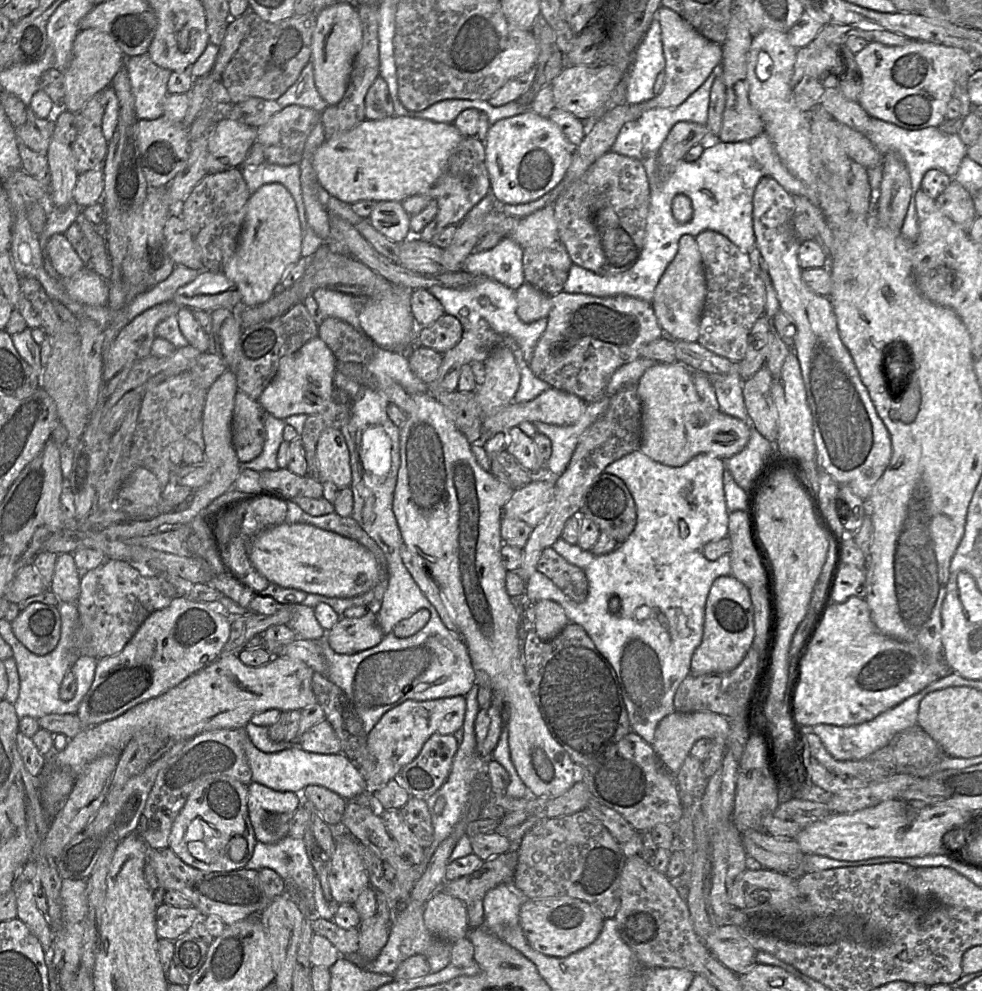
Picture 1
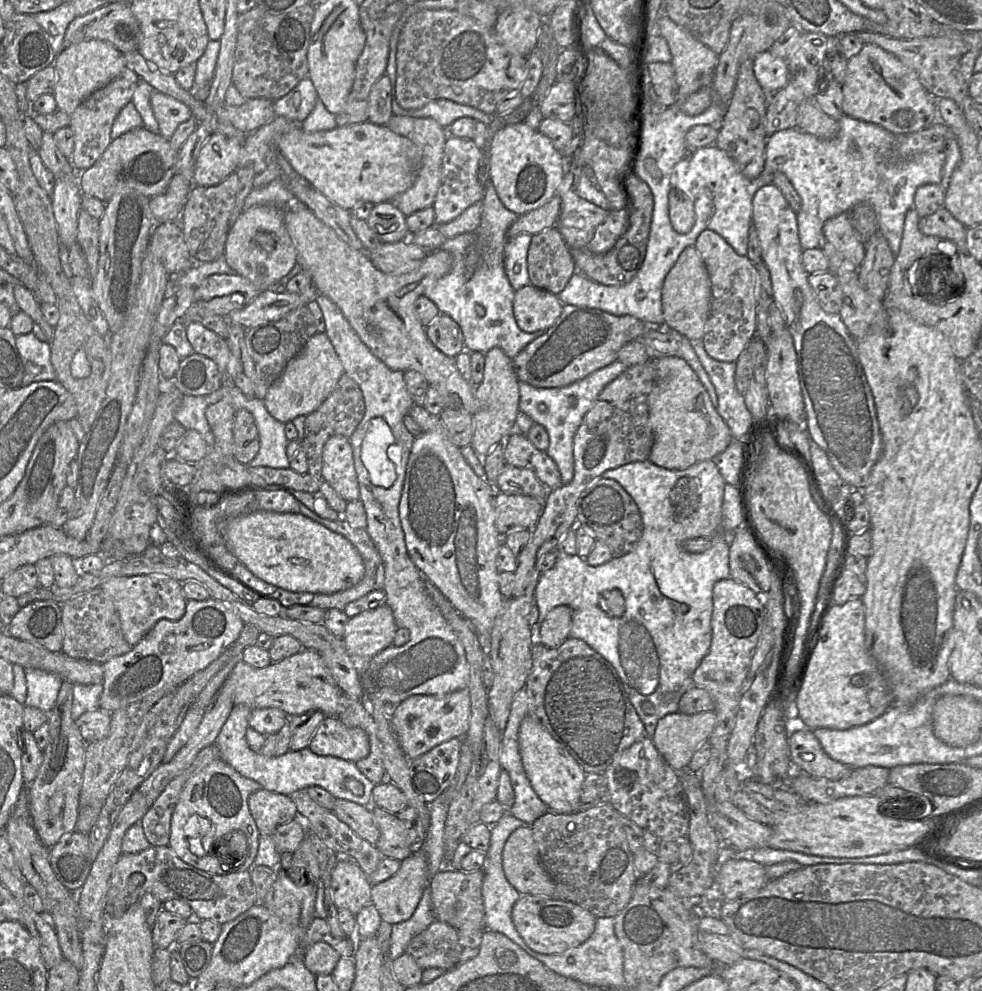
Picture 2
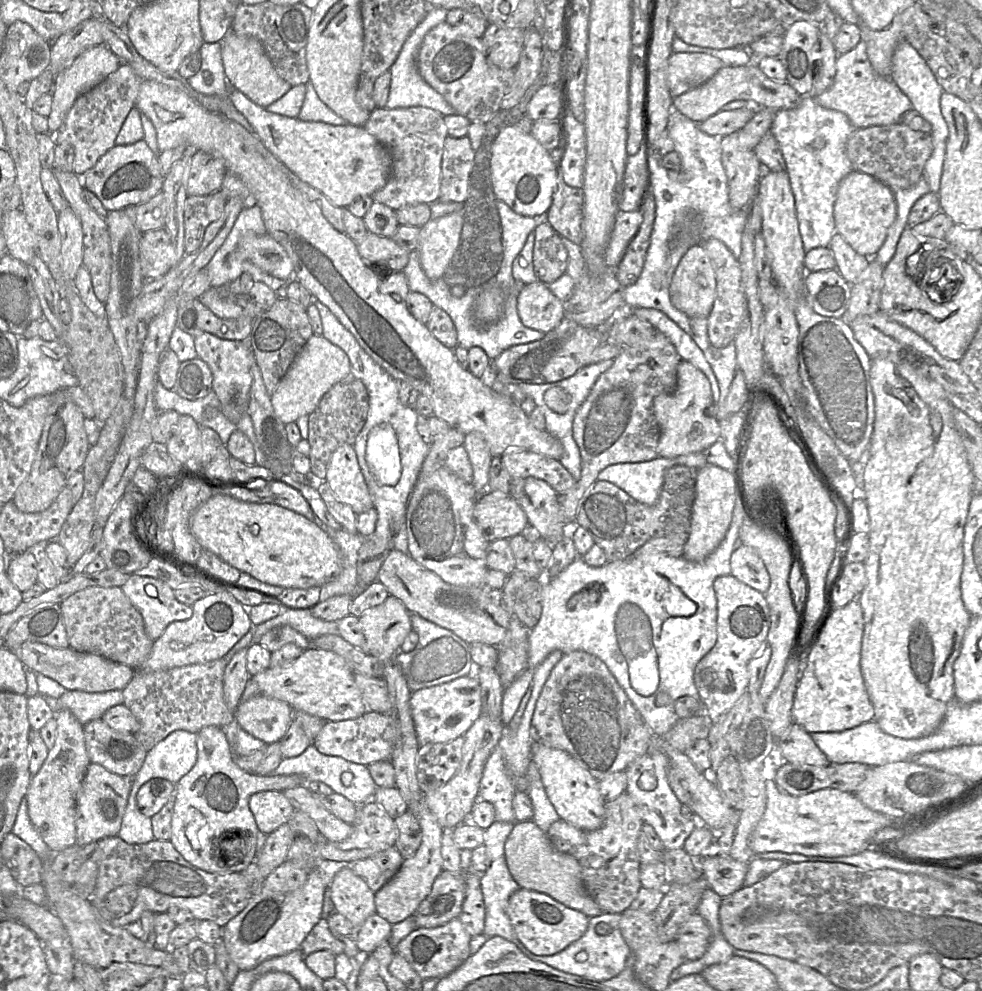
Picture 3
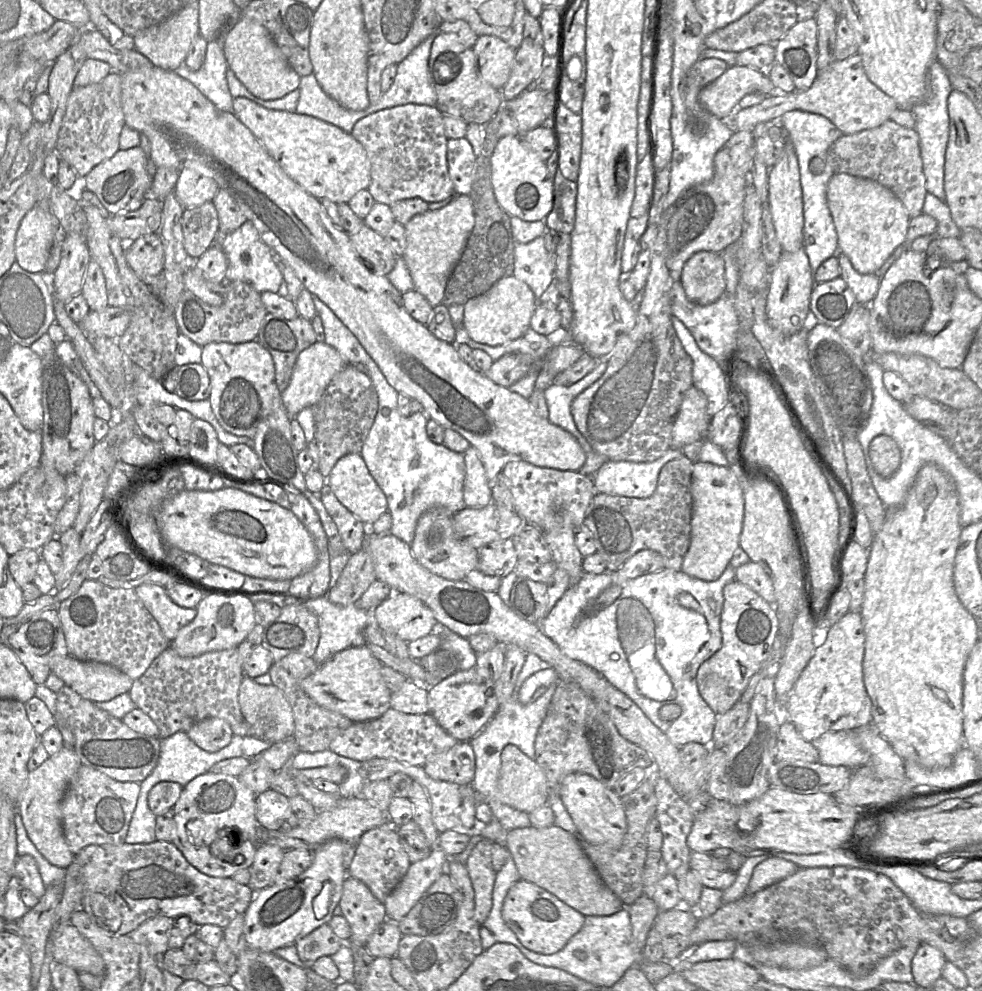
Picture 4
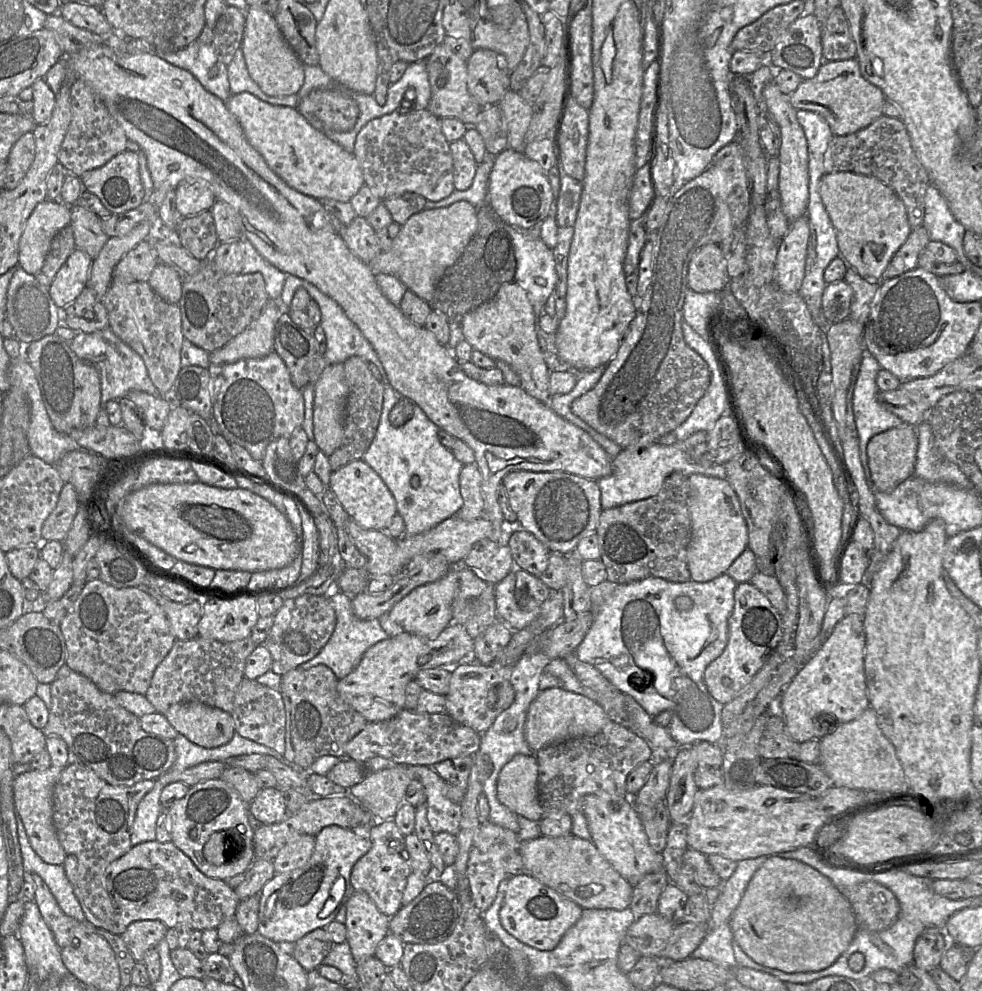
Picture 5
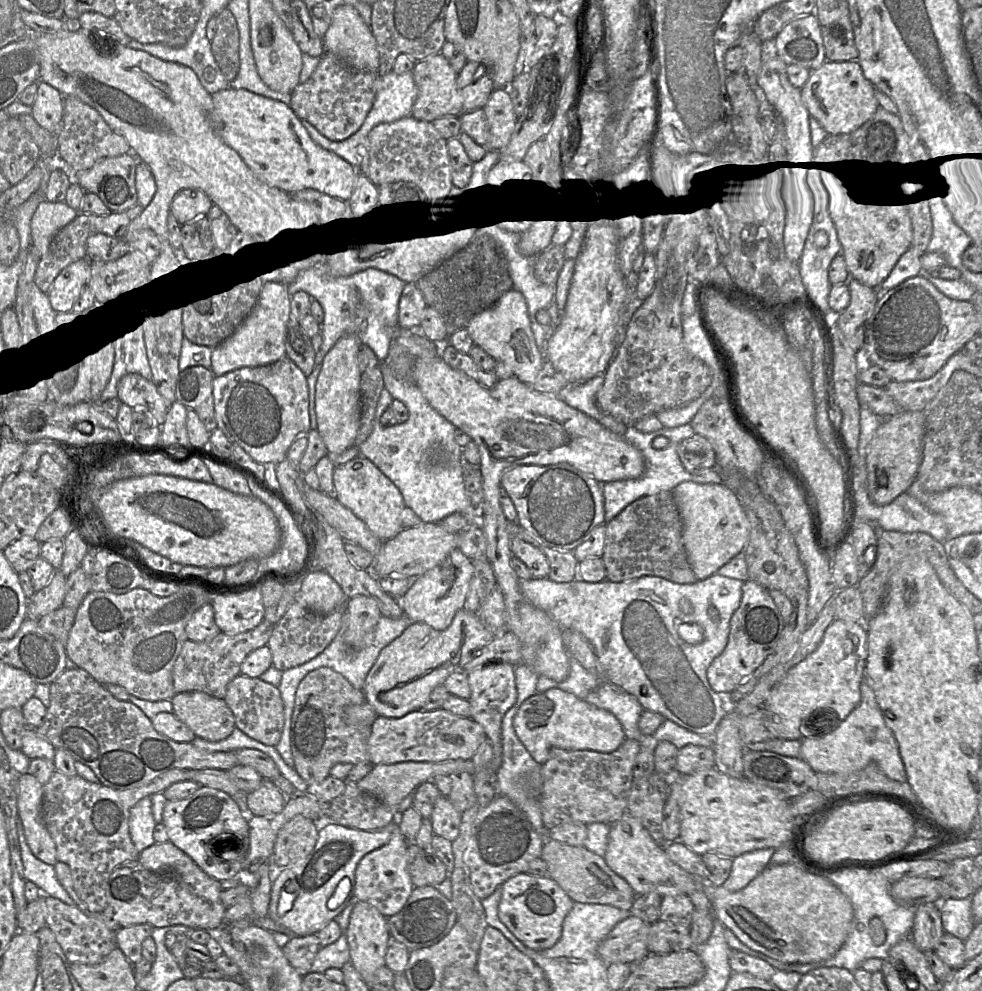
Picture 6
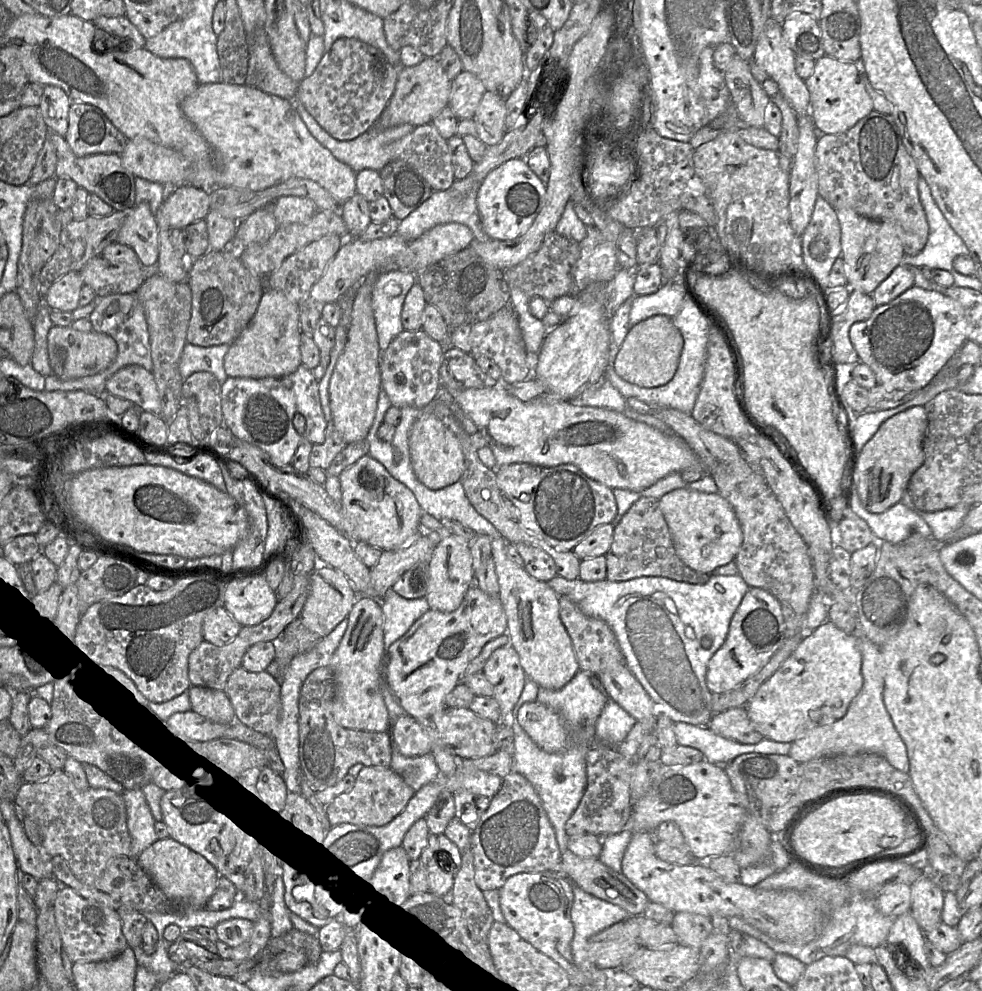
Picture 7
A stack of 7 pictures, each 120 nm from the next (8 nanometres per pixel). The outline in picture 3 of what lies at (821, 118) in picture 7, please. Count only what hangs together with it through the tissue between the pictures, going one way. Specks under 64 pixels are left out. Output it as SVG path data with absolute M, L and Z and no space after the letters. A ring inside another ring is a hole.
M862 40L850 52L838 55L836 74L832 86L813 96L816 104L844 113L856 128L901 124L908 115L919 115L909 98L900 90L891 77L878 75L872 68ZM748 105L733 111L719 111L699 123L699 128L710 136L725 137L741 130L755 115L756 109Z

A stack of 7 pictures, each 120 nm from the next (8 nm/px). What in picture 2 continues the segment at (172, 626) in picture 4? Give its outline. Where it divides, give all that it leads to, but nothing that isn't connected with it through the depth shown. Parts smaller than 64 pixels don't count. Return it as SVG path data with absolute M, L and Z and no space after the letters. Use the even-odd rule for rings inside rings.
M164 574L111 577L100 588L112 599L124 639L131 646L136 645L160 619L177 621L185 614L182 583Z

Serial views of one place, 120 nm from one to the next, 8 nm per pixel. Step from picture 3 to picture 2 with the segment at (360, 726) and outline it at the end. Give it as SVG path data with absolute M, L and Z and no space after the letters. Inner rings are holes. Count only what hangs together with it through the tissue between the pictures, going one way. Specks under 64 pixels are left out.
M326 716L316 729L308 748L319 756L334 756L356 763L368 756L370 743L363 729L347 727L337 717Z

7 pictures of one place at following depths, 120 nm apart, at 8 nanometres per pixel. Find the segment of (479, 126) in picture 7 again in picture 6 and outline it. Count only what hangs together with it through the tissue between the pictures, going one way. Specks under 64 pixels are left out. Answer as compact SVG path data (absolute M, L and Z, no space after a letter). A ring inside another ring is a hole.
M508 88L495 89L483 107L488 120L487 150L503 150L509 143L518 118Z

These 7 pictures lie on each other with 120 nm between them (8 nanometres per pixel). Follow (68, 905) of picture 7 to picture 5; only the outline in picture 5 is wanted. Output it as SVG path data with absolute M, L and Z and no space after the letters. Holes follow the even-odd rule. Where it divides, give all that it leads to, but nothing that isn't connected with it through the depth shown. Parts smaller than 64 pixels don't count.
M24 871L24 881L35 886L34 902L59 948L78 946L80 939L84 938L88 932L96 932L96 928L86 921L80 922L64 914L39 875Z

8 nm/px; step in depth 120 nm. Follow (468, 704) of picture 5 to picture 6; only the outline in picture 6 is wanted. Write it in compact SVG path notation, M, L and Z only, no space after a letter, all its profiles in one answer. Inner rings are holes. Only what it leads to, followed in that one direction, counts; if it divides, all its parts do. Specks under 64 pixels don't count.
M493 662L466 672L471 689L471 695L468 699L471 709L470 718L483 727L486 739L489 739L493 744L493 757L490 764L493 775L502 763L502 720L506 712L515 704L517 699L514 670L515 666L509 663Z

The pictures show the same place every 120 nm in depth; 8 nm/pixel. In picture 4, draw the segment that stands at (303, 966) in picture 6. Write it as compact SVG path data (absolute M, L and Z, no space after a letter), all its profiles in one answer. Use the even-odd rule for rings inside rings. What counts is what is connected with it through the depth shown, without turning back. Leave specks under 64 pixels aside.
M323 924L296 942L297 955L306 969L322 957L334 955L345 943L340 940L328 924Z

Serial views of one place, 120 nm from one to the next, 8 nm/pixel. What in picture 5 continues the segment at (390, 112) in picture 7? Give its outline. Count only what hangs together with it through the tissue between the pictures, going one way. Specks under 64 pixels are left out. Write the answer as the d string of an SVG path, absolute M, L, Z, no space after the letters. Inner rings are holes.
M442 43L426 59L426 67L431 87L431 97L427 110L440 119L456 118L468 127L474 127L483 106L468 91L467 61L456 56Z

